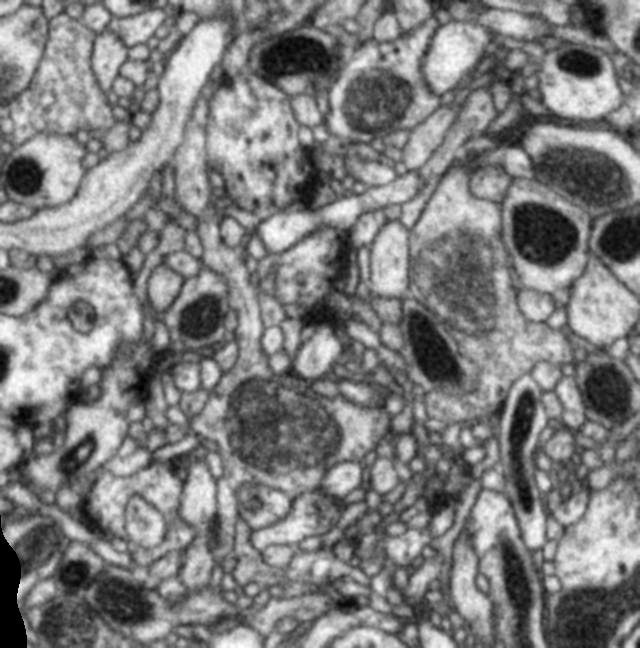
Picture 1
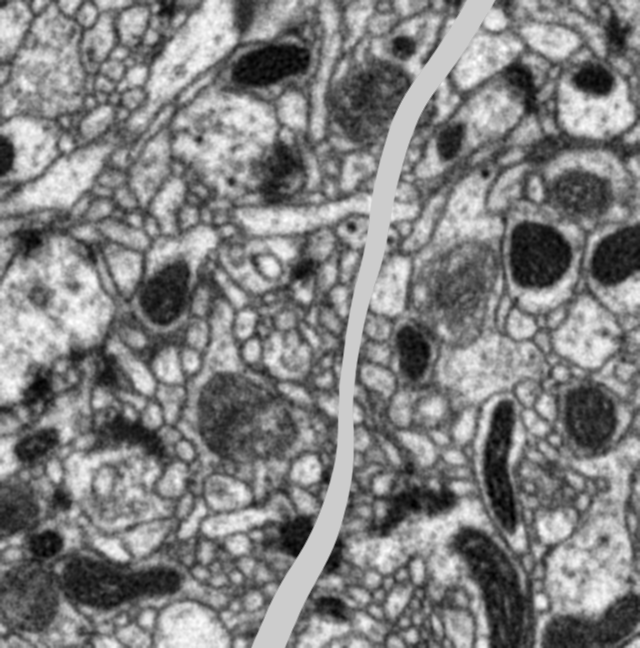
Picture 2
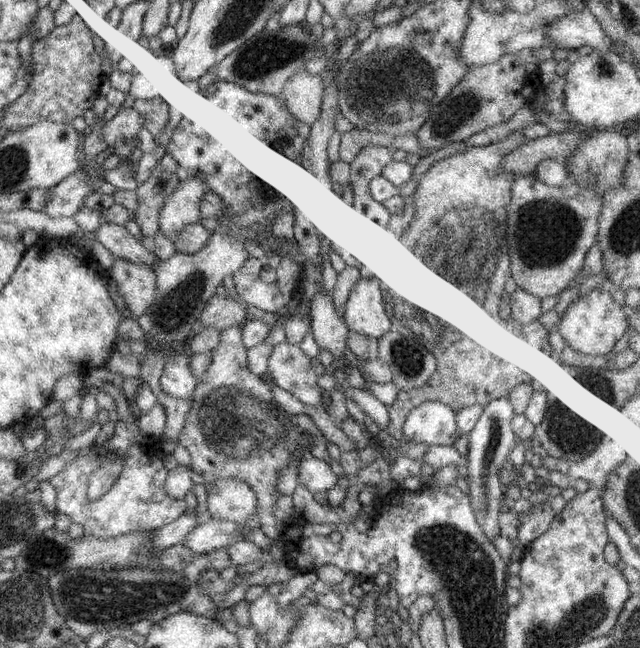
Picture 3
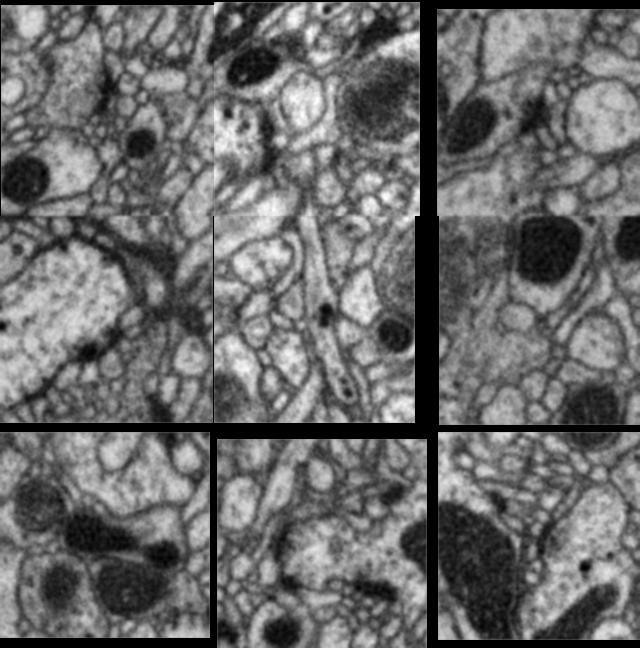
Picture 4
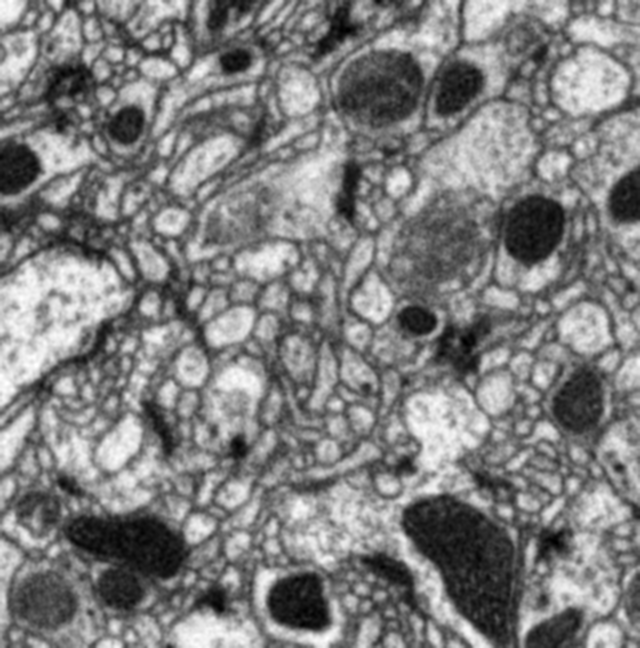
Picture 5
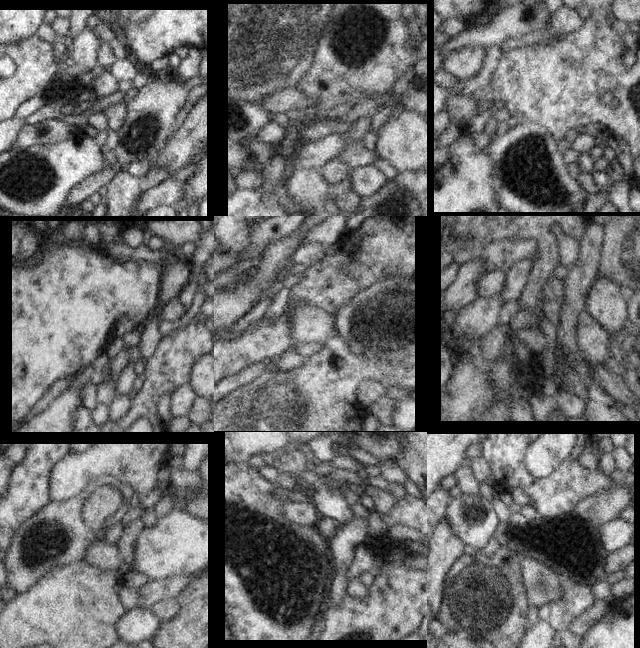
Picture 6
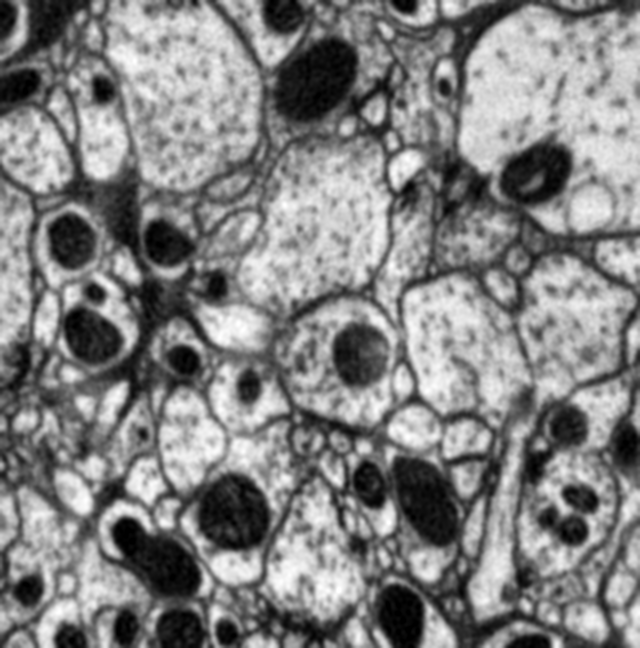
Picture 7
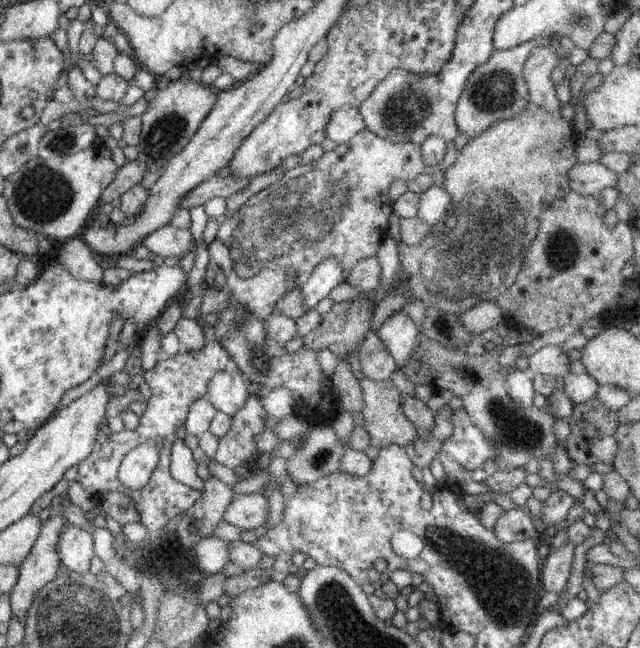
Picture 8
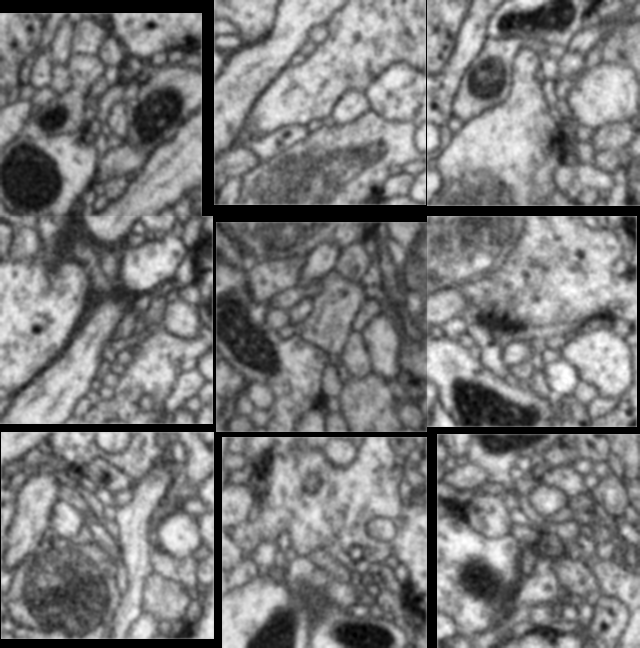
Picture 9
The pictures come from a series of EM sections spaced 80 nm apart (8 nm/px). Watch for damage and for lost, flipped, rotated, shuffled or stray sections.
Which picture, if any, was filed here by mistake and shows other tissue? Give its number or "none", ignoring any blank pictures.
7

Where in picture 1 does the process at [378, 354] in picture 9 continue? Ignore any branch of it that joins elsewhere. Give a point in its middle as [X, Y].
[390, 255]

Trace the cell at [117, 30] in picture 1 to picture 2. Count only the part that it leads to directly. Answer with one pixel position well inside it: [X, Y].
[132, 23]

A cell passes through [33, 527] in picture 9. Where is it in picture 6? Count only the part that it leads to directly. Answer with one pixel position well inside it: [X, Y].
[446, 548]

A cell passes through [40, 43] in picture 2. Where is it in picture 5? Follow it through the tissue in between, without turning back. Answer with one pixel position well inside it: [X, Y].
[56, 73]

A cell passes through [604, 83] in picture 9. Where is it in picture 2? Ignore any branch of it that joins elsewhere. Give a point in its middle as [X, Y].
[593, 102]

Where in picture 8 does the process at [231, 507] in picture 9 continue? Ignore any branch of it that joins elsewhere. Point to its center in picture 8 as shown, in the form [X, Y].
[247, 512]

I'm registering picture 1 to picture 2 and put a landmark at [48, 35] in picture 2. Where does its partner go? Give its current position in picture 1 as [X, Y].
[64, 40]

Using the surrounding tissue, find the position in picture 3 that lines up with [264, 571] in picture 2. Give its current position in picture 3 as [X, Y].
[272, 582]

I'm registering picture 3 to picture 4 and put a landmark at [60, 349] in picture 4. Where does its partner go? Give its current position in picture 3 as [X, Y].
[58, 364]

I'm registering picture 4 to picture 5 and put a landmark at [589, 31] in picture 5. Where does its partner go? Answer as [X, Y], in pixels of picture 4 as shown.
[615, 66]

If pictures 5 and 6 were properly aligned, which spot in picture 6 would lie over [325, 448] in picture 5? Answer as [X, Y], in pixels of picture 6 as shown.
[560, 20]

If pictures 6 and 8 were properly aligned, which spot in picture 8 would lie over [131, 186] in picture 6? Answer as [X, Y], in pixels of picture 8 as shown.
[144, 197]

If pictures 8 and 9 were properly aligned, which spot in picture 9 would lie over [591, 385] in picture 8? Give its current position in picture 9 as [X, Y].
[570, 376]

